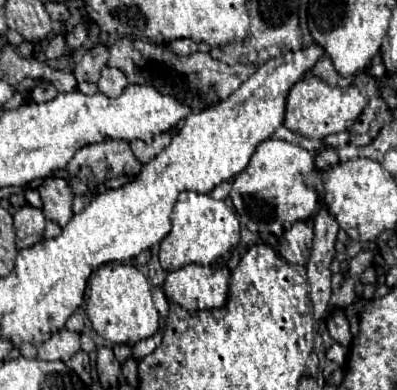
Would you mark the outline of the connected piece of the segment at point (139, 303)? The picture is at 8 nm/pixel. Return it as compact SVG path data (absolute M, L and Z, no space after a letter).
M109 262L92 274L85 304L95 332L111 344L135 346L139 340L149 338L159 330L159 312L151 298L151 286L131 263Z

